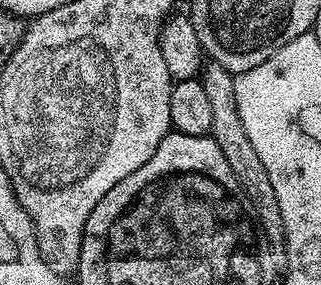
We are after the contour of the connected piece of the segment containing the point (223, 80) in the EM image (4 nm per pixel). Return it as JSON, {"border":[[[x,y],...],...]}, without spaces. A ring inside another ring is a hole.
{"border":[[[210,63],[204,67],[201,74],[202,85],[205,86],[205,94],[208,95],[212,105],[213,126],[210,135],[221,147],[221,152],[229,161],[229,166],[237,174],[238,180],[246,190],[247,197],[250,198],[254,206],[254,212],[259,218],[266,241],[276,252],[282,251],[286,247],[286,236],[284,234],[284,218],[281,215],[280,202],[277,194],[274,193],[273,182],[269,179],[269,172],[262,165],[261,158],[257,155],[257,150],[253,147],[253,142],[245,131],[245,124],[241,121],[240,110],[237,109],[236,82],[234,73],[225,70],[217,63]]]}

